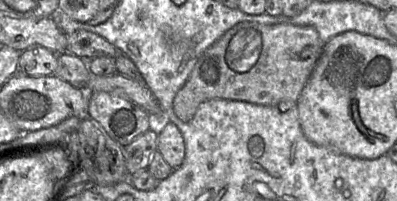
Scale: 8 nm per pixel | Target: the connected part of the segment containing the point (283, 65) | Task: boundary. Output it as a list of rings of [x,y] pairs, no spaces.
[[[252,21],[238,23],[199,57],[188,80],[174,98],[174,113],[188,122],[199,105],[210,99],[232,99],[265,106],[297,102],[323,47],[318,32],[311,26],[263,25]]]

